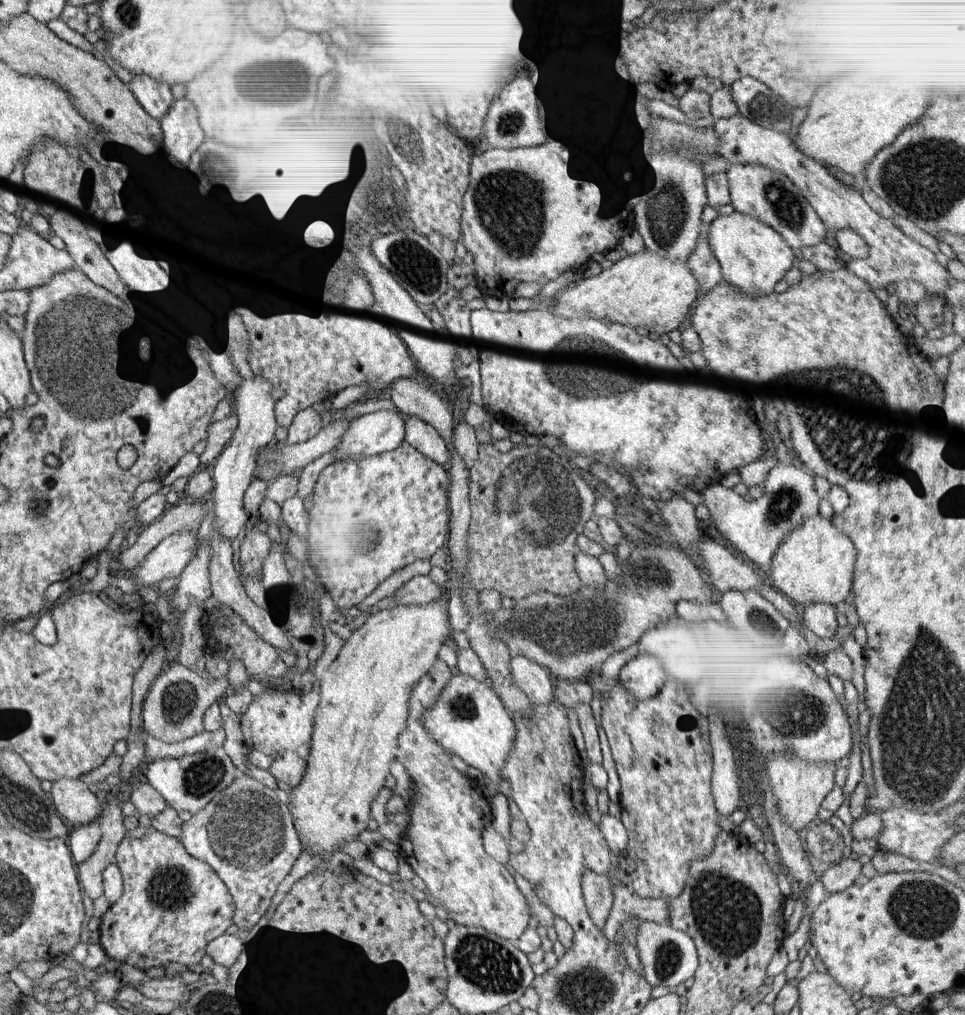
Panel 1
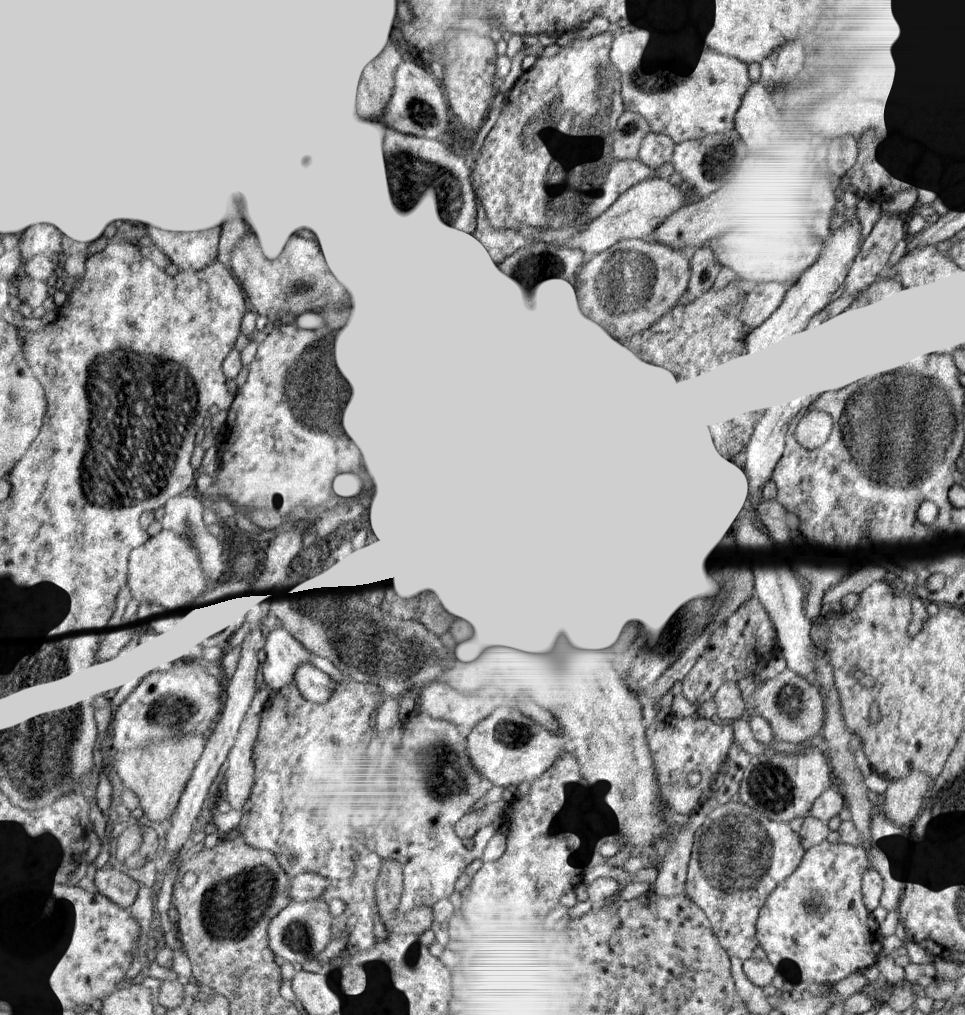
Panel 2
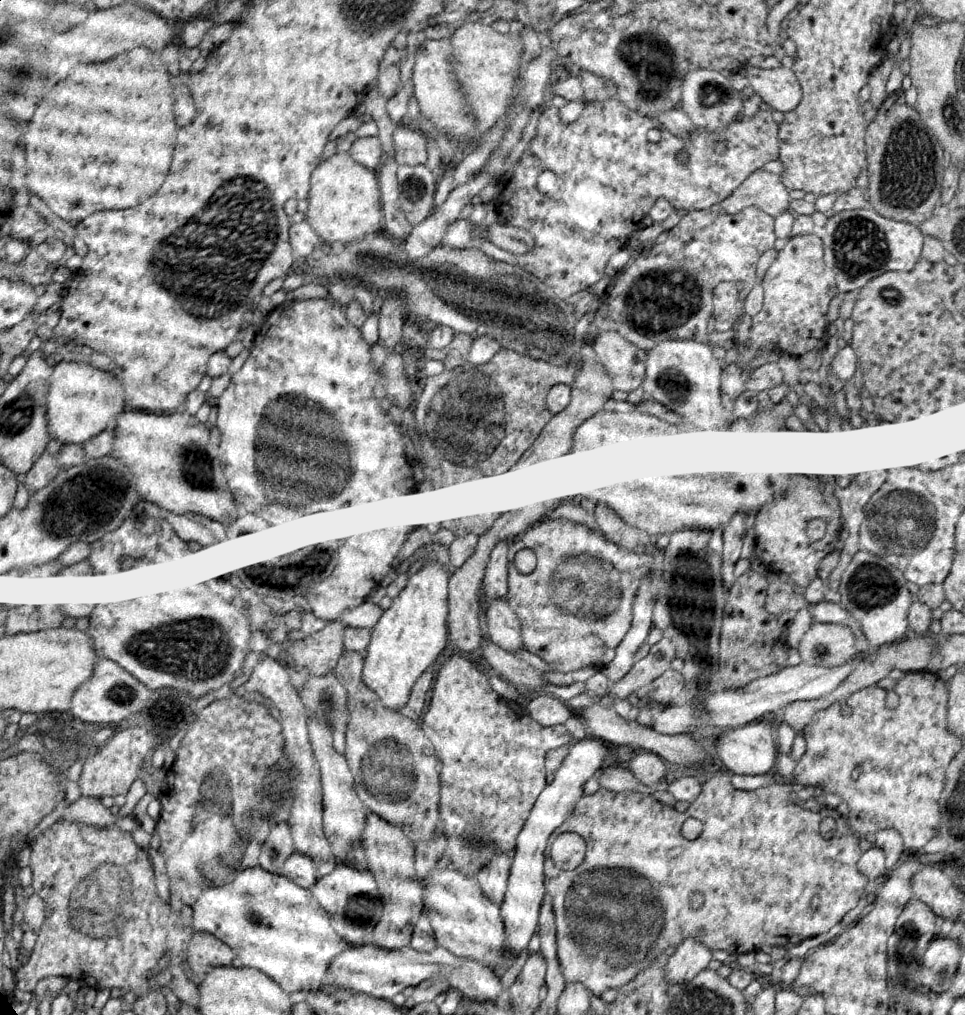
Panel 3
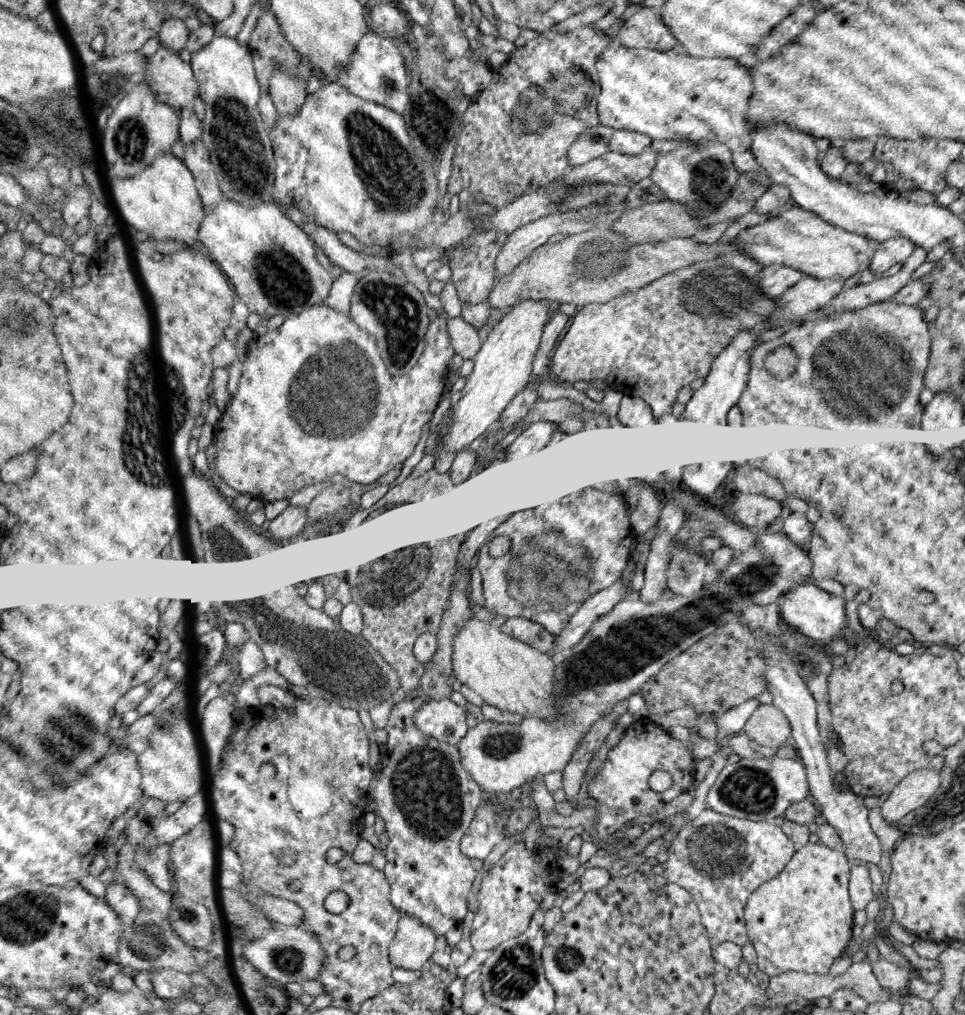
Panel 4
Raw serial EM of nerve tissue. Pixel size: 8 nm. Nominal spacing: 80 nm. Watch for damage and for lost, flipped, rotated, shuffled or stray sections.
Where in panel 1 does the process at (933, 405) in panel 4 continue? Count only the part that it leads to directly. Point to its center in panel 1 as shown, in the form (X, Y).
(5, 353)

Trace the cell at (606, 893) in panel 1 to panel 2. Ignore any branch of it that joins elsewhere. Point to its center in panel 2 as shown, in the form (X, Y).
(388, 888)

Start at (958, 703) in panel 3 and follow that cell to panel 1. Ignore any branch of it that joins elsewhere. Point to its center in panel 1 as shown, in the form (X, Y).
(79, 805)

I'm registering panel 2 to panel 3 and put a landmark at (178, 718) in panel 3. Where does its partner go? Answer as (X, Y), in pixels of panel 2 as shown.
(467, 142)

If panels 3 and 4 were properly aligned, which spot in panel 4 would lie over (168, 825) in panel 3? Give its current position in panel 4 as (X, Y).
(519, 64)

